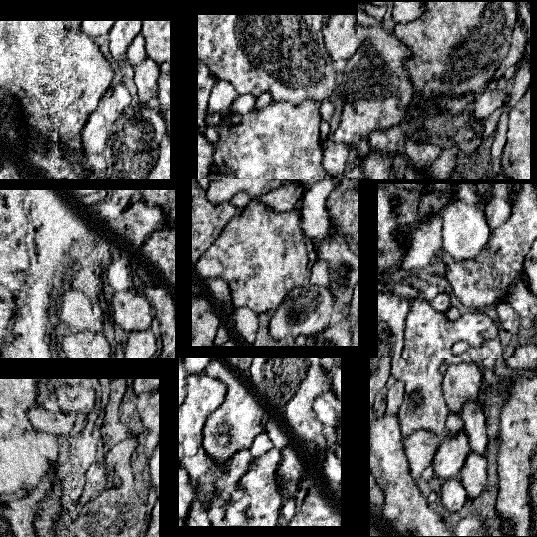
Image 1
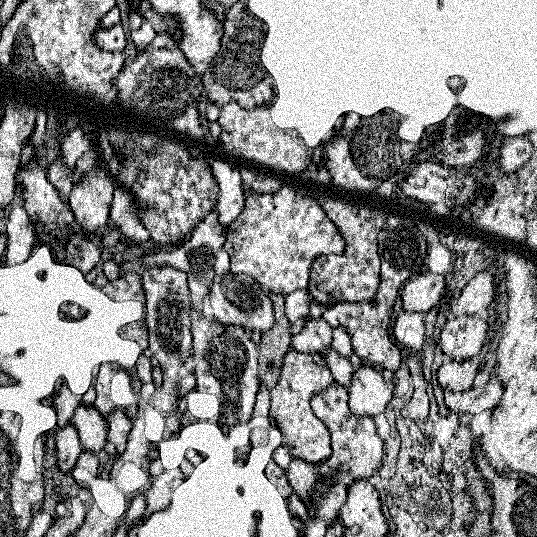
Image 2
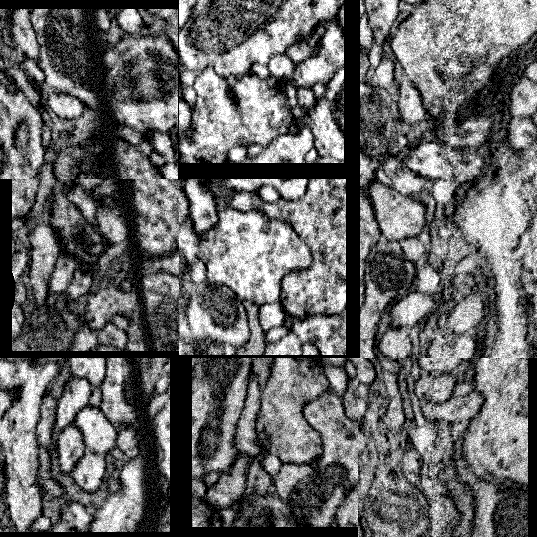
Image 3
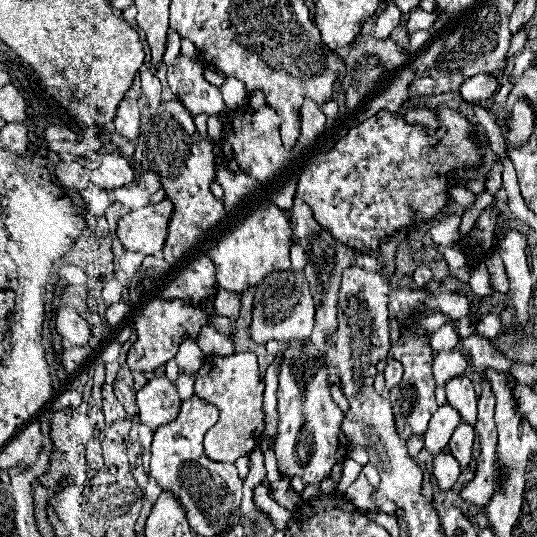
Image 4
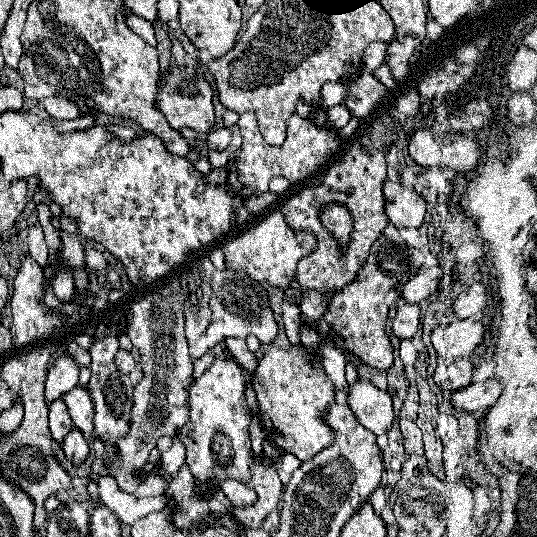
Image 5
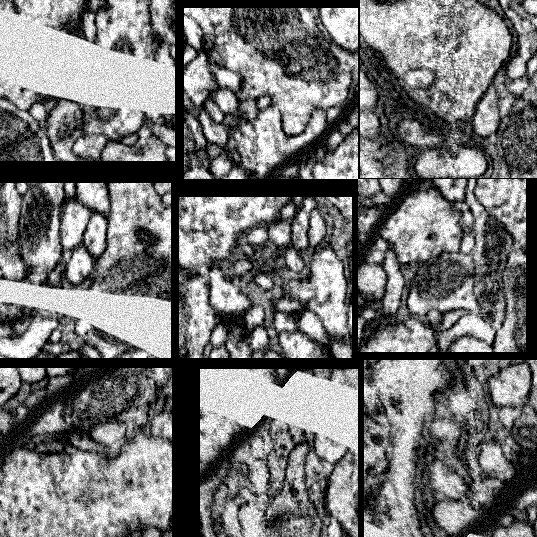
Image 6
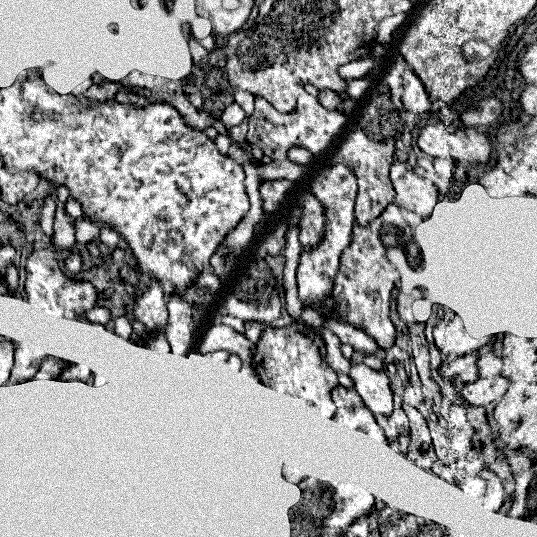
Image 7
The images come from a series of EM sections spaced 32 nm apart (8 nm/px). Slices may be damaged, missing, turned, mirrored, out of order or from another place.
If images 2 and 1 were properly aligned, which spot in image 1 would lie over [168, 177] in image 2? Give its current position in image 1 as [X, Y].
[382, 210]

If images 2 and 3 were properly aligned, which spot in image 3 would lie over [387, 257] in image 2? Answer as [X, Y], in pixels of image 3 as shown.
[372, 278]

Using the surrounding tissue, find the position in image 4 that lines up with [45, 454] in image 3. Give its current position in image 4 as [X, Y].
[486, 454]

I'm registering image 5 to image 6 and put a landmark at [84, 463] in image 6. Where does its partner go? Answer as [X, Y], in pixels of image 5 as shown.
[88, 139]

